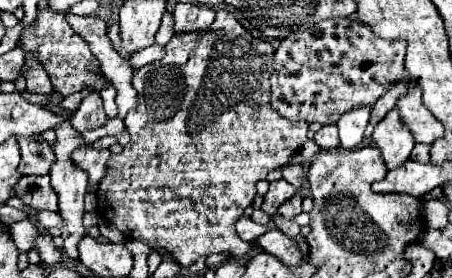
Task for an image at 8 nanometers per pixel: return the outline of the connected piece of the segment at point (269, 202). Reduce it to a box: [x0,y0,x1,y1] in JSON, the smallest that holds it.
[262,179,296,217]

